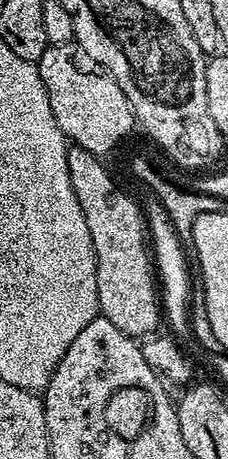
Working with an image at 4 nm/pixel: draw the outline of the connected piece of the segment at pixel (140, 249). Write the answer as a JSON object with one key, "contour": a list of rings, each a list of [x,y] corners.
{"contour":[[[69,147],[68,157],[66,158],[66,166],[70,170],[70,186],[74,186],[74,198],[78,198],[78,206],[82,206],[82,214],[86,218],[86,226],[90,230],[90,238],[94,242],[94,254],[96,255],[96,277],[98,278],[98,306],[100,307],[99,315],[105,316],[110,322],[114,322],[114,326],[118,326],[118,330],[122,330],[126,335],[133,338],[148,338],[157,331],[156,328],[160,324],[160,312],[162,316],[162,300],[158,295],[158,276],[154,271],[154,256],[150,251],[150,240],[146,235],[146,216],[140,213],[140,208],[116,185],[116,180],[110,173],[104,169],[105,161],[101,157],[90,154],[90,150],[82,150],[81,148]]]}

